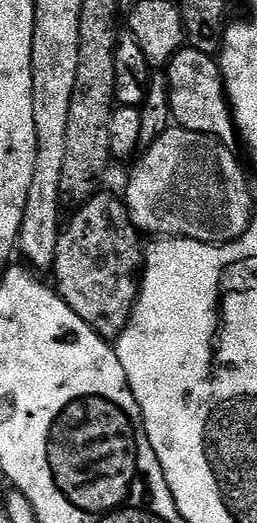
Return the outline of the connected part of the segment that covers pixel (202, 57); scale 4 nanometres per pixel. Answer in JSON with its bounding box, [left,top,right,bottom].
[167,45,238,148]

